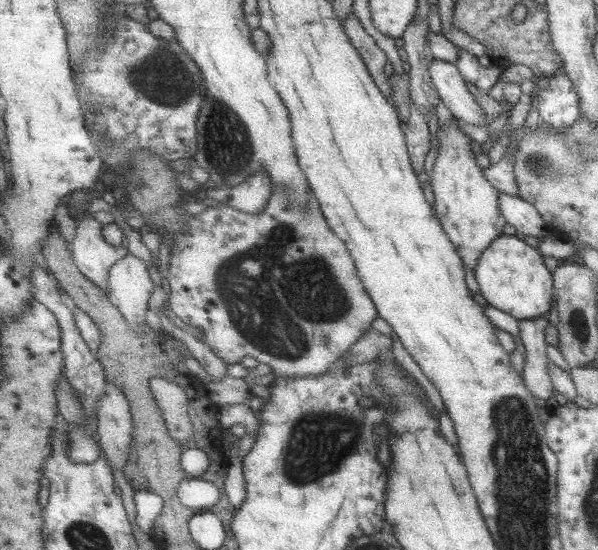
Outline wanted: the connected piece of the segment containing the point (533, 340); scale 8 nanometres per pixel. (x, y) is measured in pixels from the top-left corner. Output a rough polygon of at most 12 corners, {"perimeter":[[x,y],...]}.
{"perimeter":[[547,316],[520,320],[522,381],[536,398],[552,393],[542,330]]}

